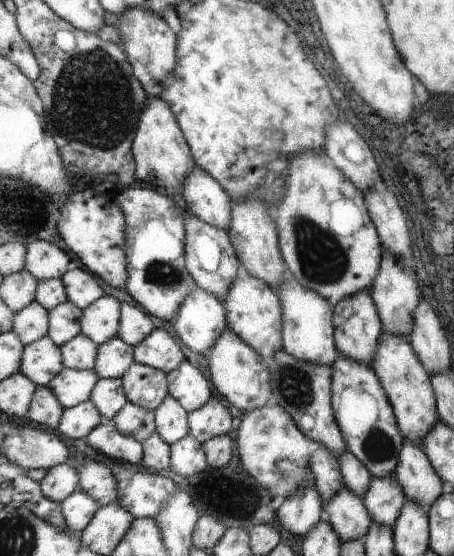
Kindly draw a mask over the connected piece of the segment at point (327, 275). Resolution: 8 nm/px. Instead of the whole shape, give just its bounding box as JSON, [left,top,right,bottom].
[275,151,383,307]

